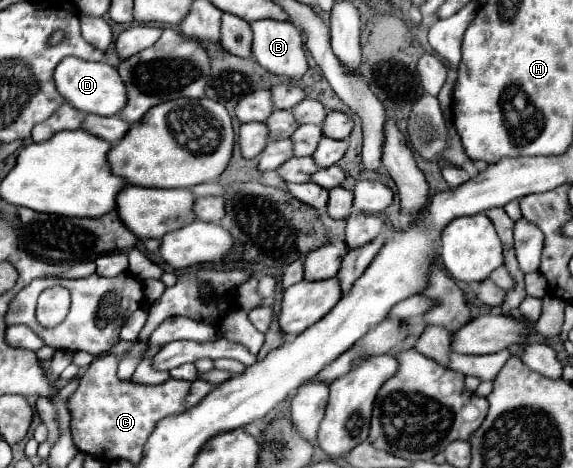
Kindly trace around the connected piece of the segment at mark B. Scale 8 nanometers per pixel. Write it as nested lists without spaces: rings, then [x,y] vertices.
[[[259,19],[249,23],[253,31],[251,53],[271,73],[299,79],[307,71],[301,31],[289,21]]]

